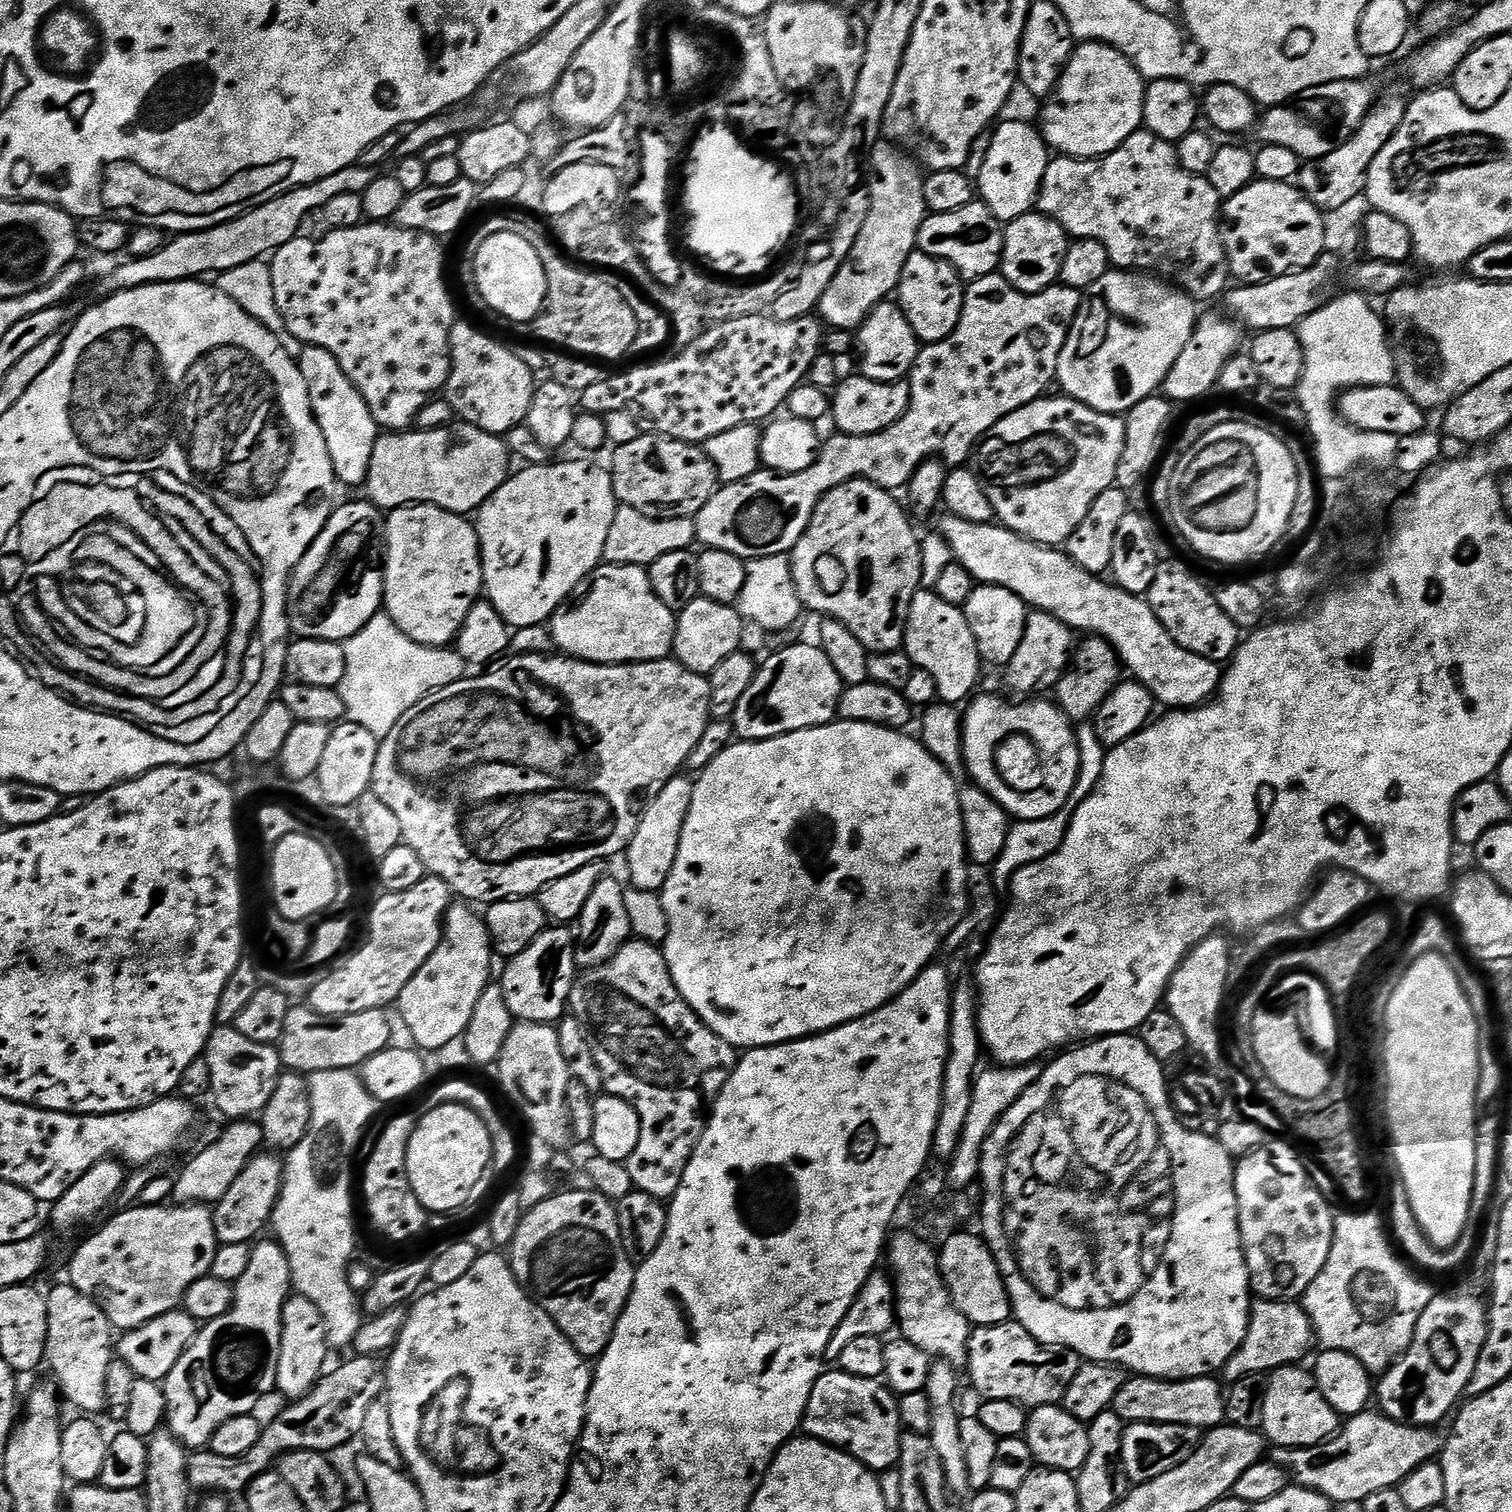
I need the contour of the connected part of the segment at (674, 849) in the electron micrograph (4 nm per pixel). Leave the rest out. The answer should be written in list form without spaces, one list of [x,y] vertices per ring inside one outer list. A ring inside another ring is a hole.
[[[677,774],[674,778],[670,778],[670,782],[666,782],[666,786],[662,786],[659,794],[644,807],[644,812],[638,822],[638,830],[626,849],[628,876],[632,879],[630,884],[633,889],[659,893],[664,887],[666,878],[670,878],[670,870],[674,870],[674,858],[678,858],[678,842],[682,842],[682,826],[686,822],[686,814],[690,814],[690,804],[694,798],[694,792],[693,777],[688,774]]]

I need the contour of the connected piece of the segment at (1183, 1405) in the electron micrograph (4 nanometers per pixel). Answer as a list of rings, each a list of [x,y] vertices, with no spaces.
[[[1151,1376],[1129,1378],[1118,1390],[1111,1411],[1128,1424],[1181,1424],[1201,1430],[1221,1427],[1225,1423],[1225,1389],[1212,1376],[1196,1376],[1192,1380],[1154,1380]]]

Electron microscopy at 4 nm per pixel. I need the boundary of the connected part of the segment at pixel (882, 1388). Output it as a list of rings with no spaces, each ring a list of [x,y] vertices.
[[[839,1370],[821,1372],[818,1382],[814,1382],[802,1428],[811,1439],[839,1448],[877,1474],[895,1469],[900,1463],[902,1425],[898,1399],[880,1380],[854,1378],[854,1374]]]

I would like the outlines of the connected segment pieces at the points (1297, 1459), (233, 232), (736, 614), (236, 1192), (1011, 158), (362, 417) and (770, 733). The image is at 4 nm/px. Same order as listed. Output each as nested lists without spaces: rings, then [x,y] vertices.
[[[1365,1410],[1356,1416],[1349,1416],[1342,1427],[1329,1440],[1322,1441],[1309,1448],[1277,1448],[1273,1447],[1270,1459],[1288,1471],[1289,1477],[1299,1487],[1309,1488],[1332,1501],[1333,1505],[1359,1505],[1370,1494],[1378,1494],[1378,1490],[1397,1487],[1402,1481],[1423,1464],[1435,1461],[1442,1451],[1442,1436],[1432,1428],[1415,1428],[1412,1424],[1400,1424],[1390,1419],[1379,1410]]]
[[[357,162],[338,170],[338,174],[326,174],[326,178],[318,178],[318,182],[303,184],[294,190],[278,194],[278,198],[270,198],[270,202],[262,202],[257,208],[251,208],[249,212],[243,212],[232,220],[215,224],[213,228],[173,235],[164,243],[162,250],[149,256],[125,259],[125,264],[106,273],[100,280],[101,293],[125,292],[127,288],[147,284],[208,278],[208,275],[211,277],[226,270],[234,270],[234,266],[246,266],[246,262],[267,257],[277,248],[286,246],[286,242],[301,235],[303,228],[300,227],[311,212],[319,213],[326,202],[341,194],[363,196],[366,186],[374,182],[377,174],[377,169],[367,168],[365,164]]]
[[[697,598],[690,602],[690,606],[679,609],[672,647],[674,658],[682,666],[686,666],[686,670],[711,677],[712,671],[722,666],[722,662],[730,658],[730,654],[741,651],[744,626],[746,627],[745,618],[733,605]]]
[[[257,1154],[252,1157],[242,1174],[238,1174],[234,1186],[226,1190],[226,1198],[222,1198],[214,1206],[214,1230],[220,1244],[255,1241],[261,1235],[259,1232],[269,1227],[272,1212],[280,1197],[280,1188],[284,1184],[284,1166],[279,1155],[264,1155]]]
[[[1020,120],[1006,121],[1000,129],[997,127],[993,131],[990,154],[986,154],[986,162],[982,162],[982,174],[978,181],[979,199],[1001,222],[1033,211],[1049,159],[1050,149],[1037,129],[1035,132]]]
[[[311,346],[305,347],[298,357],[298,363],[302,370],[302,378],[306,378],[306,386],[312,403],[312,413],[316,415],[318,426],[326,438],[326,450],[330,450],[330,462],[336,471],[337,481],[341,485],[363,485],[368,479],[370,458],[374,454],[378,429],[370,410],[366,406],[366,402],[362,398],[362,394],[353,386],[350,378],[346,378],[342,366],[338,366],[338,358],[334,358],[334,354],[330,354],[330,350],[322,350]]]
[[[792,642],[771,654],[757,667],[754,682],[750,682],[730,717],[732,731],[741,741],[778,738],[782,734],[831,724],[837,719],[838,702],[846,686],[820,647],[815,643]]]

